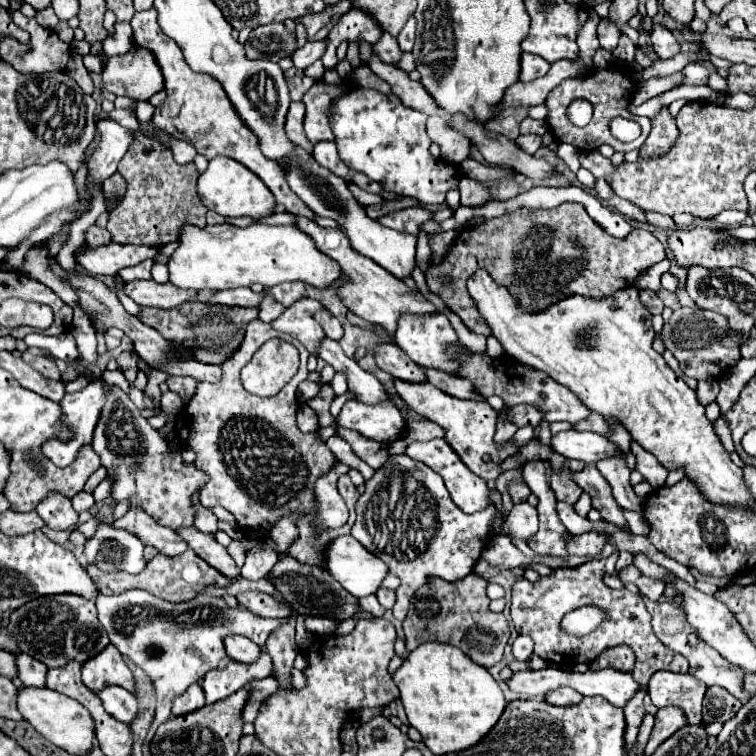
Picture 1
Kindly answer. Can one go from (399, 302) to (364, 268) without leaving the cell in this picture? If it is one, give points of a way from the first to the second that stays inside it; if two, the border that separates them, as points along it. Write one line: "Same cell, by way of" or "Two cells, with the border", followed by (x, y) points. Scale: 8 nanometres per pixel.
Same cell, by way of (380, 287)

